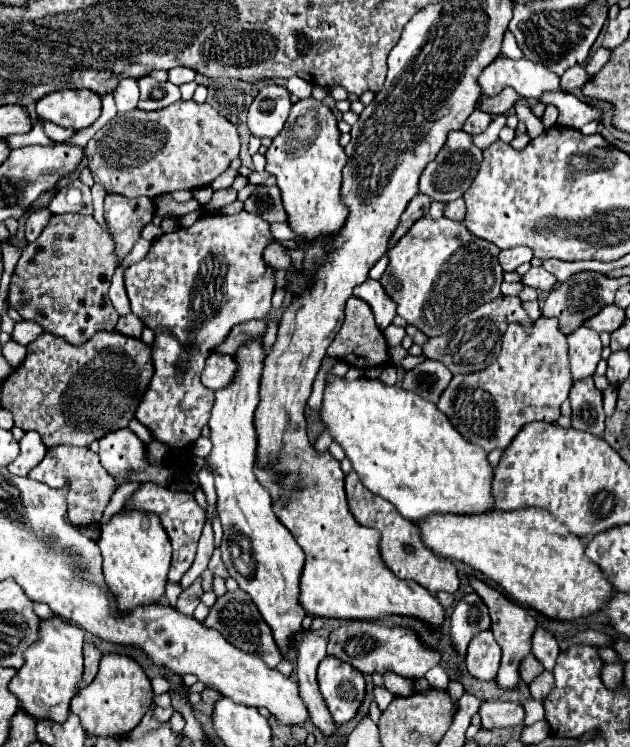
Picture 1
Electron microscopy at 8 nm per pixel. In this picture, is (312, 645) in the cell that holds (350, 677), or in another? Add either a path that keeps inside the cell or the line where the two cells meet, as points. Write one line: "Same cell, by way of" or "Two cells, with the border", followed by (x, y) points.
Two cells, with the border (328, 655), (319, 664), (317, 680), (332, 719), (338, 725)

